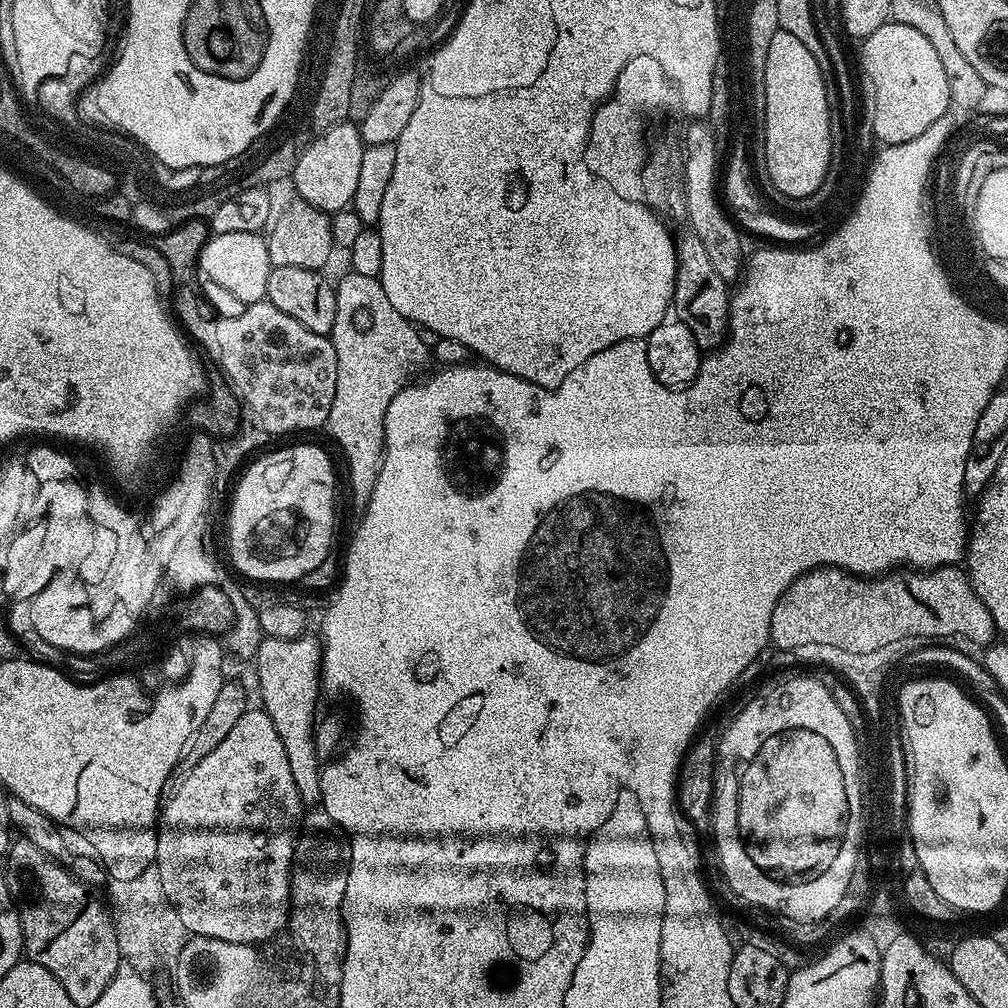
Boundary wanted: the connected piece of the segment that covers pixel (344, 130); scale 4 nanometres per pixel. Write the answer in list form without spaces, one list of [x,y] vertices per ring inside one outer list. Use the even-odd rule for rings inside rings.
[[[351,122],[330,126],[314,140],[294,161],[296,169],[292,172],[292,184],[296,187],[295,195],[318,210],[335,214],[351,205],[354,190],[358,187],[358,173],[366,145],[360,136],[359,127]]]

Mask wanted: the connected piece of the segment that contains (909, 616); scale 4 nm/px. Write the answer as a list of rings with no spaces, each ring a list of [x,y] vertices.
[[[949,566],[947,568],[933,568],[931,570],[893,570],[883,576],[875,578],[861,578],[854,576],[850,572],[845,572],[843,568],[814,568],[807,572],[805,576],[800,576],[784,591],[778,598],[778,602],[774,606],[774,614],[770,622],[770,640],[776,648],[793,648],[794,646],[806,646],[806,642],[818,642],[822,646],[834,646],[840,654],[849,652],[852,656],[864,656],[875,654],[880,649],[890,646],[899,645],[899,640],[908,640],[911,636],[965,636],[968,640],[973,640],[979,646],[987,646],[997,639],[996,623],[990,614],[990,610],[986,610],[986,606],[982,602],[982,598],[978,598],[978,594],[973,590],[971,582],[968,580],[967,571],[960,566]]]

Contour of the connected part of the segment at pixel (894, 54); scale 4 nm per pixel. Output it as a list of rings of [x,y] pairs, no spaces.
[[[895,22],[883,24],[878,30],[874,30],[874,34],[863,37],[860,48],[860,78],[858,74],[858,88],[862,93],[864,91],[864,104],[862,100],[862,110],[866,115],[866,123],[872,127],[873,137],[881,145],[901,144],[902,142],[910,142],[910,138],[918,138],[918,134],[922,134],[922,130],[927,130],[933,122],[945,119],[949,115],[948,108],[952,104],[952,95],[950,94],[950,86],[946,82],[946,73],[942,71],[942,61],[938,58],[938,53],[934,51],[934,46],[930,46],[930,42],[926,42],[926,34],[918,34],[918,30],[914,30],[910,26],[902,26]]]

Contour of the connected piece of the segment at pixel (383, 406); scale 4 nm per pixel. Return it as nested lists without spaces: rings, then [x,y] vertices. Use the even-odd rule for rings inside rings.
[[[351,270],[345,272],[345,276],[340,281],[337,279],[334,284],[336,313],[330,339],[334,346],[334,354],[338,354],[338,386],[334,390],[334,402],[330,406],[326,432],[336,439],[337,446],[344,451],[352,496],[357,500],[357,505],[363,506],[372,496],[380,462],[384,459],[386,410],[390,402],[394,402],[394,394],[398,394],[398,390],[406,387],[413,378],[419,377],[425,371],[423,368],[427,366],[428,360],[430,364],[430,344],[420,337],[422,332],[417,325],[404,320],[402,314],[394,310],[390,298],[386,298],[386,290],[382,290],[377,277],[358,274]]]

